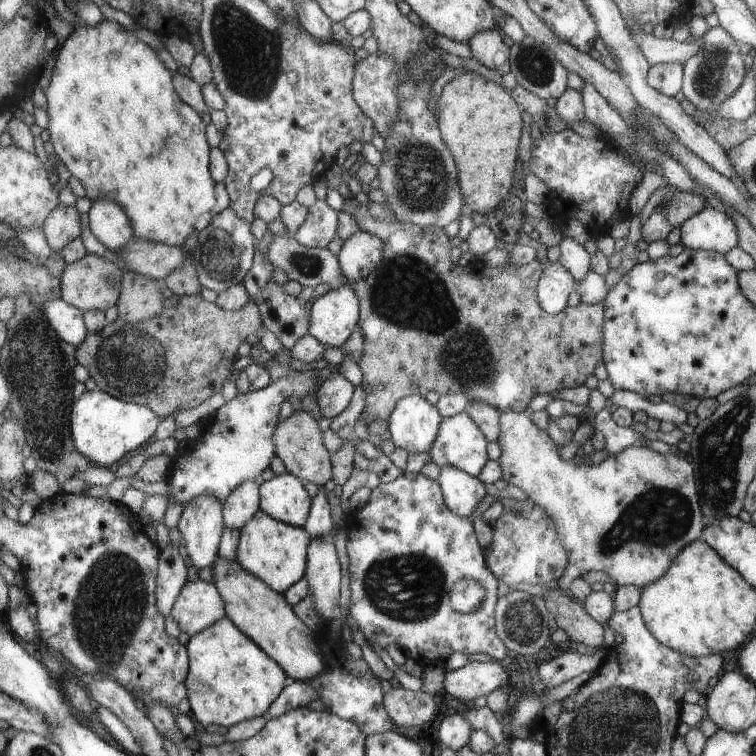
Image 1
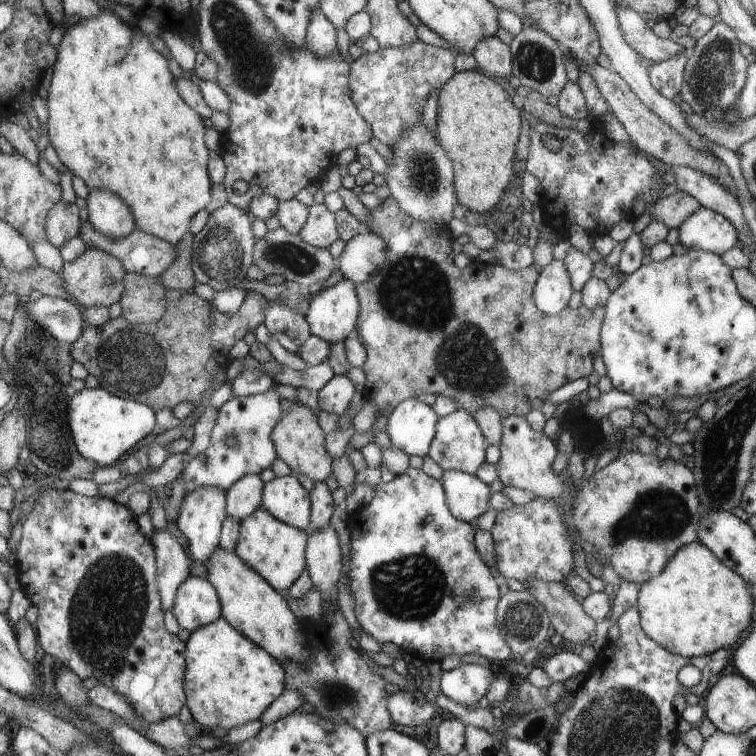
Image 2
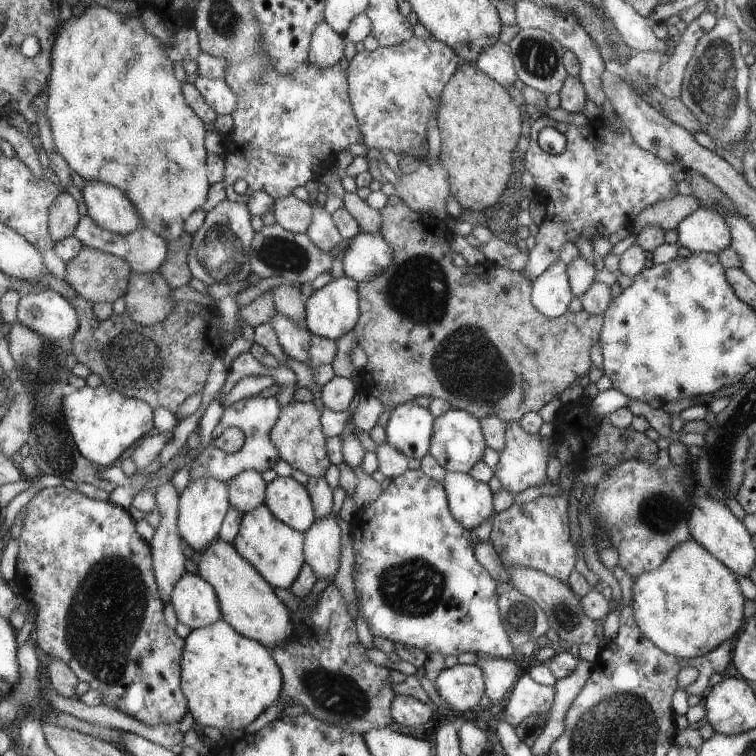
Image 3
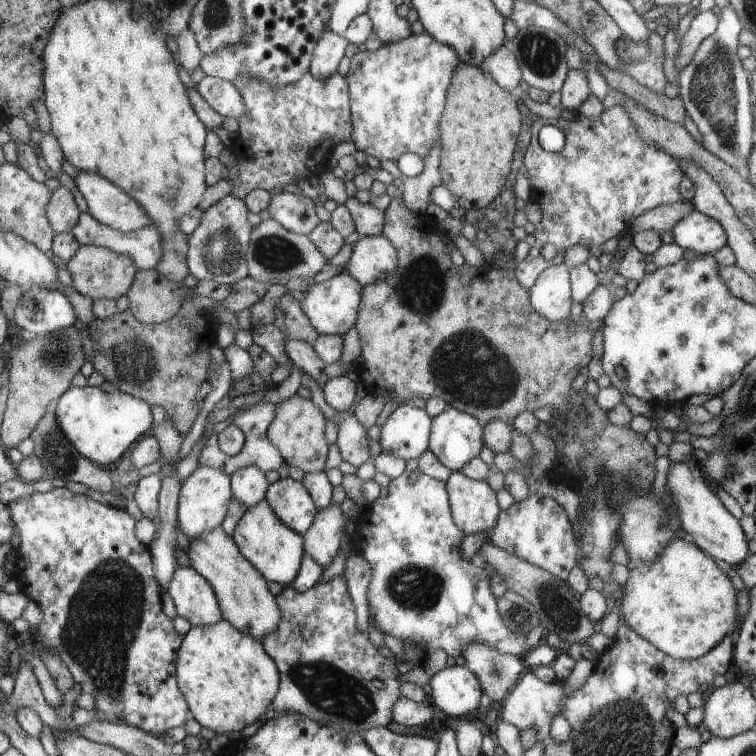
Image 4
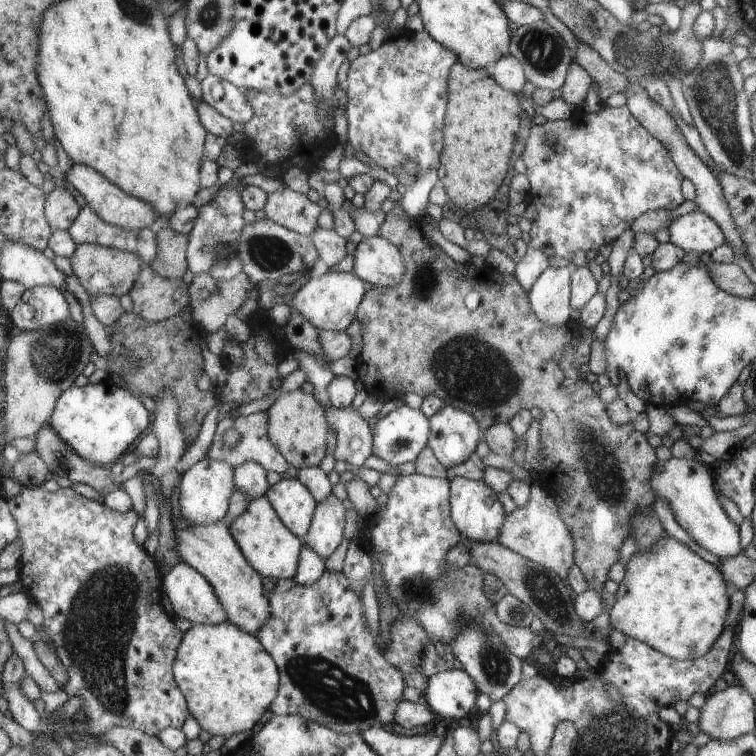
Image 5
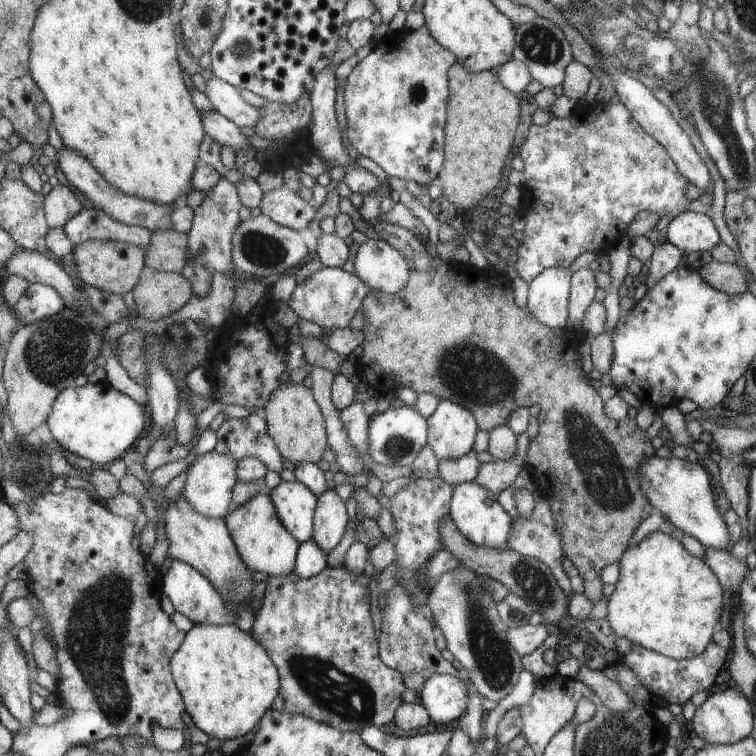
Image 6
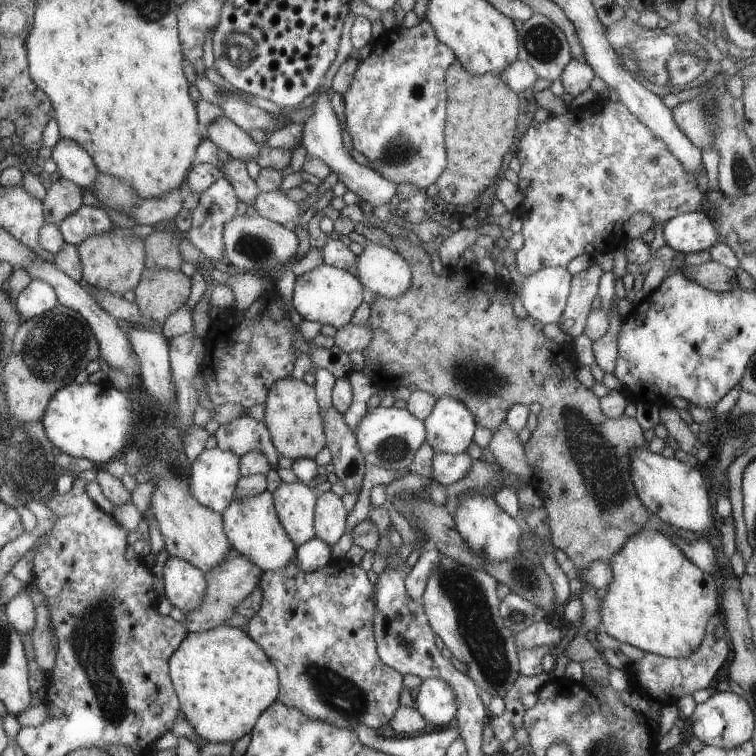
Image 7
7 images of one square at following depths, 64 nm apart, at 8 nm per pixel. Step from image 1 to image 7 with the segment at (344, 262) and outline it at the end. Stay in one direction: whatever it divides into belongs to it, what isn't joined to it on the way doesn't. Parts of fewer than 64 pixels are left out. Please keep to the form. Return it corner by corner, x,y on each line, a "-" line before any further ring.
368,241
356,254
356,277
377,298
394,298
410,288
413,274
397,252

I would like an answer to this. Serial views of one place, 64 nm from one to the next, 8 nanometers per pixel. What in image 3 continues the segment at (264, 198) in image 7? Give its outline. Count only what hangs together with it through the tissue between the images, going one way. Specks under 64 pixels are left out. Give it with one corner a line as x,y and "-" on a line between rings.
293,195
277,198
273,204
273,216
275,223
284,230
293,234
305,233
311,222
311,205

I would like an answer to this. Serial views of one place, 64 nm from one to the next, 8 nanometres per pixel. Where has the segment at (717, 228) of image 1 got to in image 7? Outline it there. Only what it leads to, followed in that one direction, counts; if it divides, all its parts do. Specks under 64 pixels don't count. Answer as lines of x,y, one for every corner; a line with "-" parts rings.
701,211
676,215
663,223
666,246
677,252
696,253
707,250
718,242
718,232
709,214

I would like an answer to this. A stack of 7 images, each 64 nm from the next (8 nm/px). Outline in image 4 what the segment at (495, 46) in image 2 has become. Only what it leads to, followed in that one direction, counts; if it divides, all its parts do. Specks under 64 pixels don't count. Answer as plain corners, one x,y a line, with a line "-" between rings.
507,46
496,49
491,56
486,57
479,68
489,73
494,80
508,91
513,90
522,80
515,57

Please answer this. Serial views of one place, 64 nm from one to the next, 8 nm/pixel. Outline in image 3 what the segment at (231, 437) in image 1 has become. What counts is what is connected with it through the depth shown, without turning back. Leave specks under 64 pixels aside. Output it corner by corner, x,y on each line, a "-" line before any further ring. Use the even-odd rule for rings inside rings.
251,396
235,400
229,406
223,406
223,414
211,432
211,442
192,460
189,482
197,480
197,478
215,478
215,480
227,484
239,475
239,472
253,470
257,473
263,473
267,468
272,469
279,456
277,456
277,449
273,446
273,442
270,441
270,430
278,420
278,416
279,406
273,396
269,396
269,398
-
229,427
238,428
243,433
243,444
233,454
227,454
213,445
214,439

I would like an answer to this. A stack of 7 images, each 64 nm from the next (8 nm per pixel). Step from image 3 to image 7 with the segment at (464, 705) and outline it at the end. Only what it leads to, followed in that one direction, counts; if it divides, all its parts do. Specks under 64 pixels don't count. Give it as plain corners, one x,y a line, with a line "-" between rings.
427,678
414,691
415,706
426,723
433,726
445,726
457,714
457,698
453,688
439,680

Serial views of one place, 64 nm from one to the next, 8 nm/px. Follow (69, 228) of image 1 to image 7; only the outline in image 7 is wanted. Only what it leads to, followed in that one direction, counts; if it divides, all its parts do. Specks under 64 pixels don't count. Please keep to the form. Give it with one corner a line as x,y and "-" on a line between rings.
59,177
47,188
41,205
45,222
58,226
67,216
78,211
81,206
81,188

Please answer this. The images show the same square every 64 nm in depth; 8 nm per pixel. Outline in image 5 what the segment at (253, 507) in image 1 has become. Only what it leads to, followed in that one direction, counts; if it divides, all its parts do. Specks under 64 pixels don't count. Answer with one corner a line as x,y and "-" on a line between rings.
249,460
243,462
233,470
233,490
241,490
249,500
263,496
268,490
266,482
266,471
257,464

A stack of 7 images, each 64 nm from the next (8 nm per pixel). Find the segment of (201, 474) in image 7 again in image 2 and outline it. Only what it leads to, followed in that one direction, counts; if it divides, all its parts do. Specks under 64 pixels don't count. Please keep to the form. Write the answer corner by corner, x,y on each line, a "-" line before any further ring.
201,486
201,488
185,494
174,524
181,533
181,540
187,547
192,561
205,564
211,558
211,552
215,552
221,539
224,519
226,519
226,492
223,490
211,488
211,486

